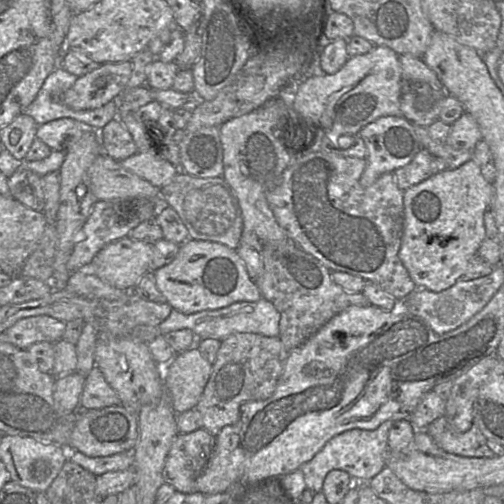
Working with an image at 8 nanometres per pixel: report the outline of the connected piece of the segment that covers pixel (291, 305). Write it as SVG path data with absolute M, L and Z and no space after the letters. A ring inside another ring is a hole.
M243 230L241 243L241 253L237 254L262 298L270 301L280 313L278 337L289 351L302 345L344 309L370 304L362 292L349 292L337 285L331 278L330 269L291 240L260 240L255 234Z

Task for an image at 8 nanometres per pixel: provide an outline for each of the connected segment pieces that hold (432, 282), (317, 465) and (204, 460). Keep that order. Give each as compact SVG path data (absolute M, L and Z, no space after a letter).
M473 159L455 169L436 173L404 191L404 229L399 258L417 289L441 292L460 279L486 237L484 215L491 207L493 195L493 182L486 180Z
M387 420L374 430L352 429L333 437L312 459L301 465L306 488L313 494L321 493L324 479L332 470L347 472L354 482L365 484L370 481L386 465L390 452L387 443L388 433L393 424L394 420Z
M204 428L178 434L167 454L162 476L164 483L185 494L196 492L196 479L205 469L215 444L215 436Z

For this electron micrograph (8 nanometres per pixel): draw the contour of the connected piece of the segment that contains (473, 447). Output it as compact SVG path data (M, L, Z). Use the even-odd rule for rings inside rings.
M441 417L427 426L427 432L448 453L474 458L495 456L487 446L487 438L475 424L468 430L459 432L449 426L445 417Z

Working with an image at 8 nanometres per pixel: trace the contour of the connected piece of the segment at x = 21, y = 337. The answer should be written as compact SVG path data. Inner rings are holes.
M43 315L21 319L3 333L11 344L25 350L39 342L55 344L62 339L65 328L65 322Z

